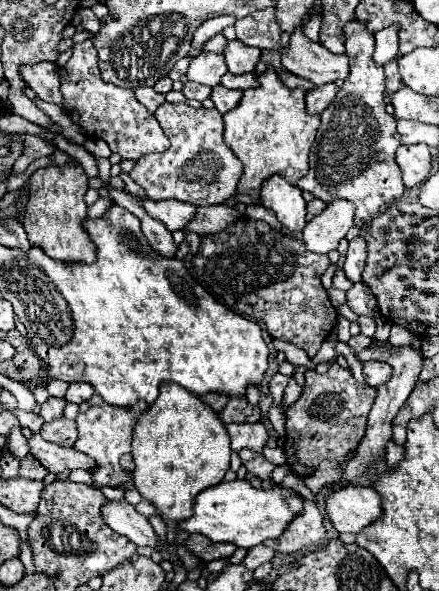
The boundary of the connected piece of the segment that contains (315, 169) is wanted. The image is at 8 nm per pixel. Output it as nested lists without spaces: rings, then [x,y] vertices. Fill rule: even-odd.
[[[350,20],[344,24],[344,38],[344,54],[350,60],[350,74],[334,102],[320,114],[322,124],[318,128],[316,142],[312,144],[310,170],[296,182],[296,186],[312,192],[324,202],[332,202],[336,198],[350,200],[356,206],[356,218],[368,220],[404,192],[400,166],[394,158],[400,138],[396,132],[396,118],[386,112],[384,104],[384,68],[372,60],[374,34],[368,32],[364,22]]]

